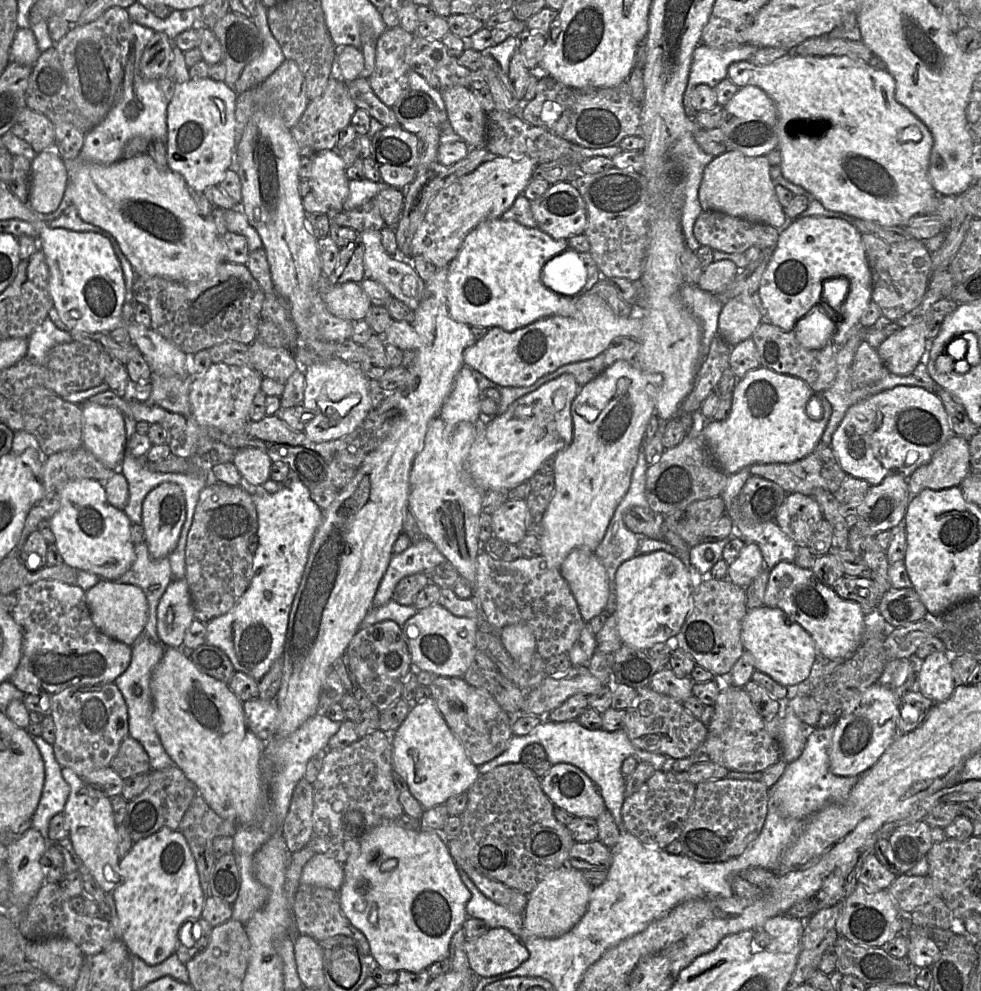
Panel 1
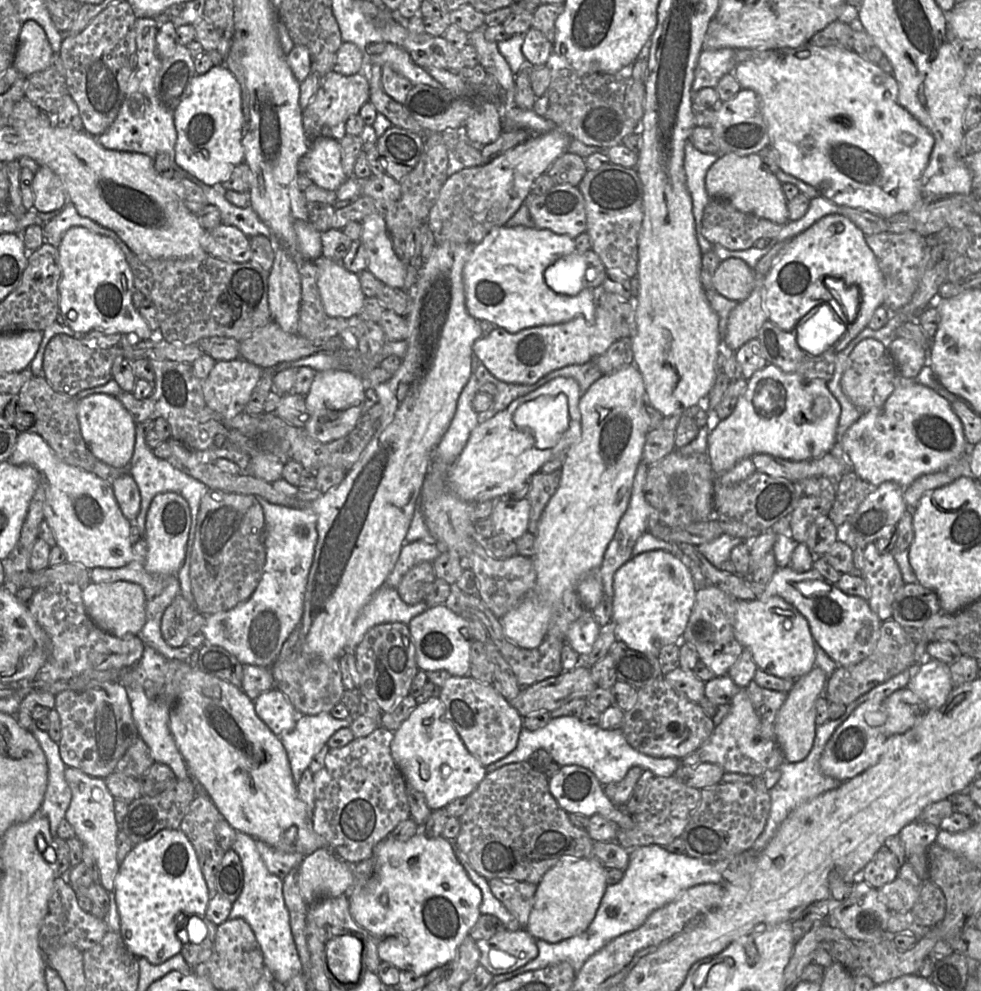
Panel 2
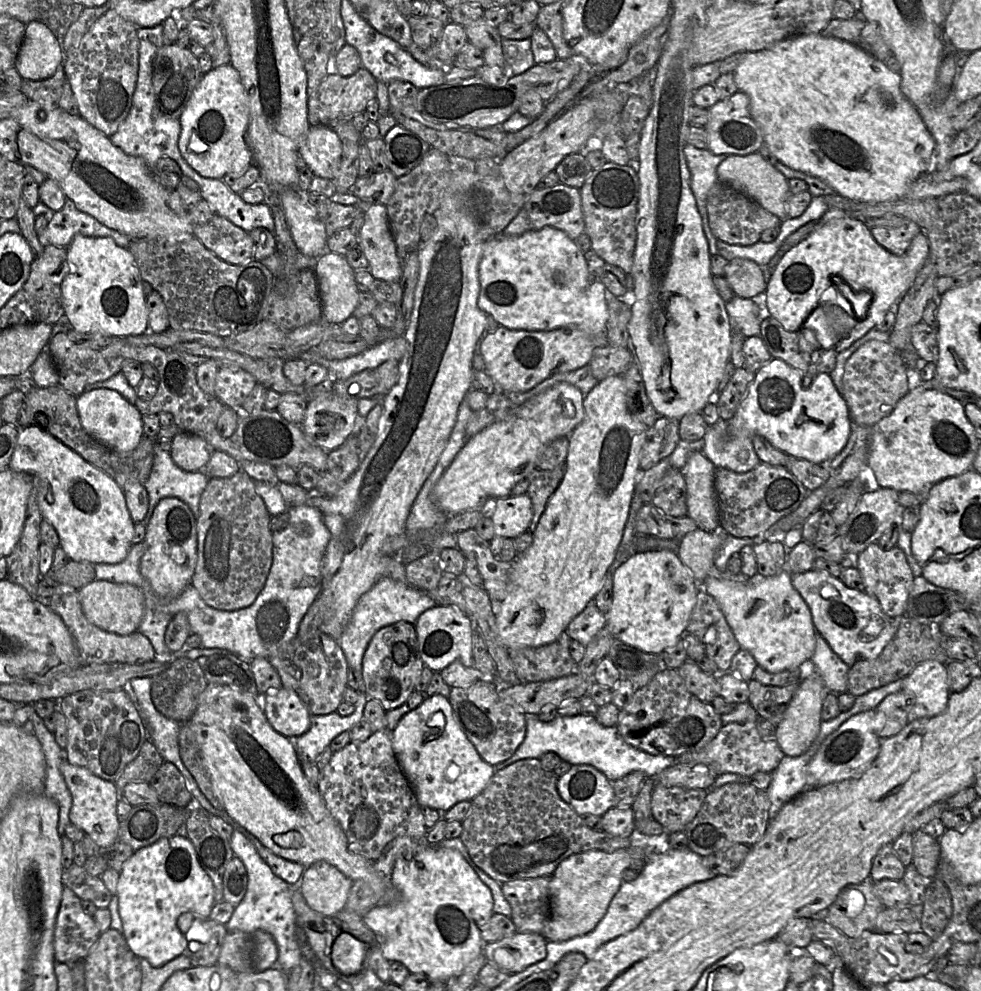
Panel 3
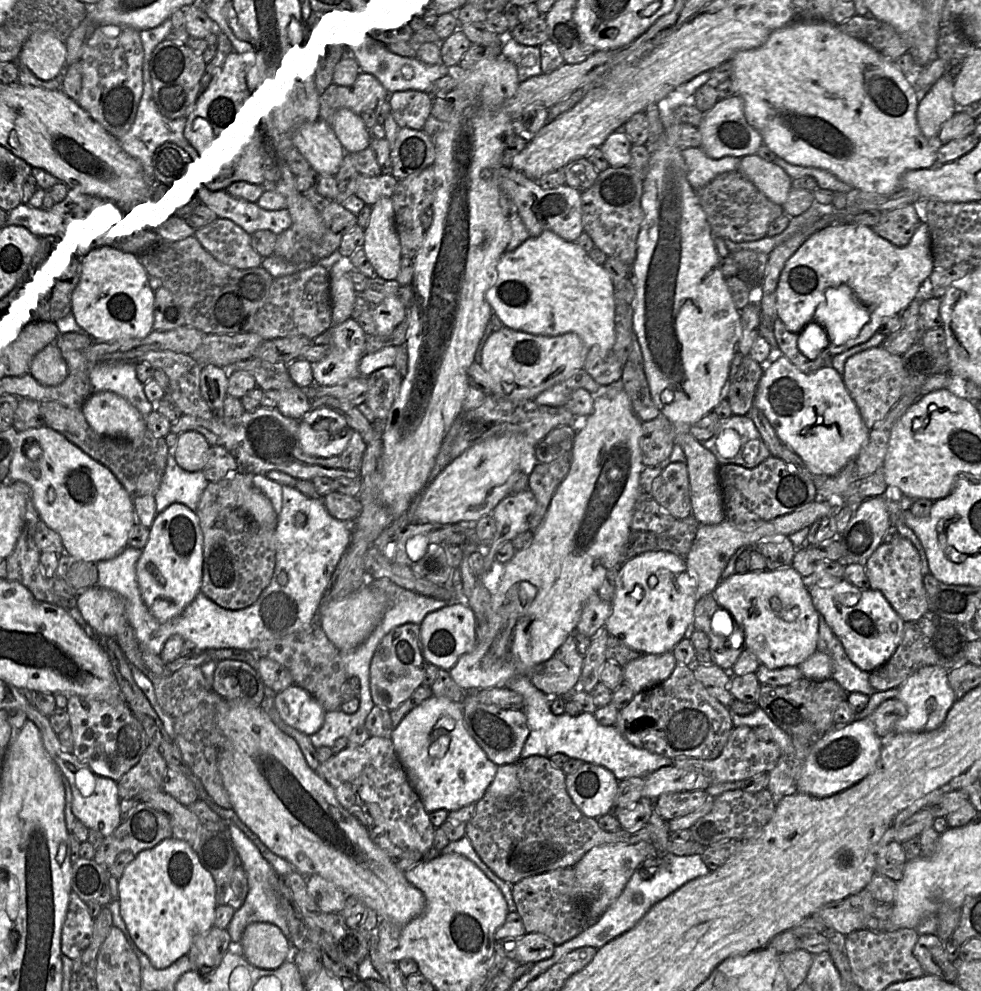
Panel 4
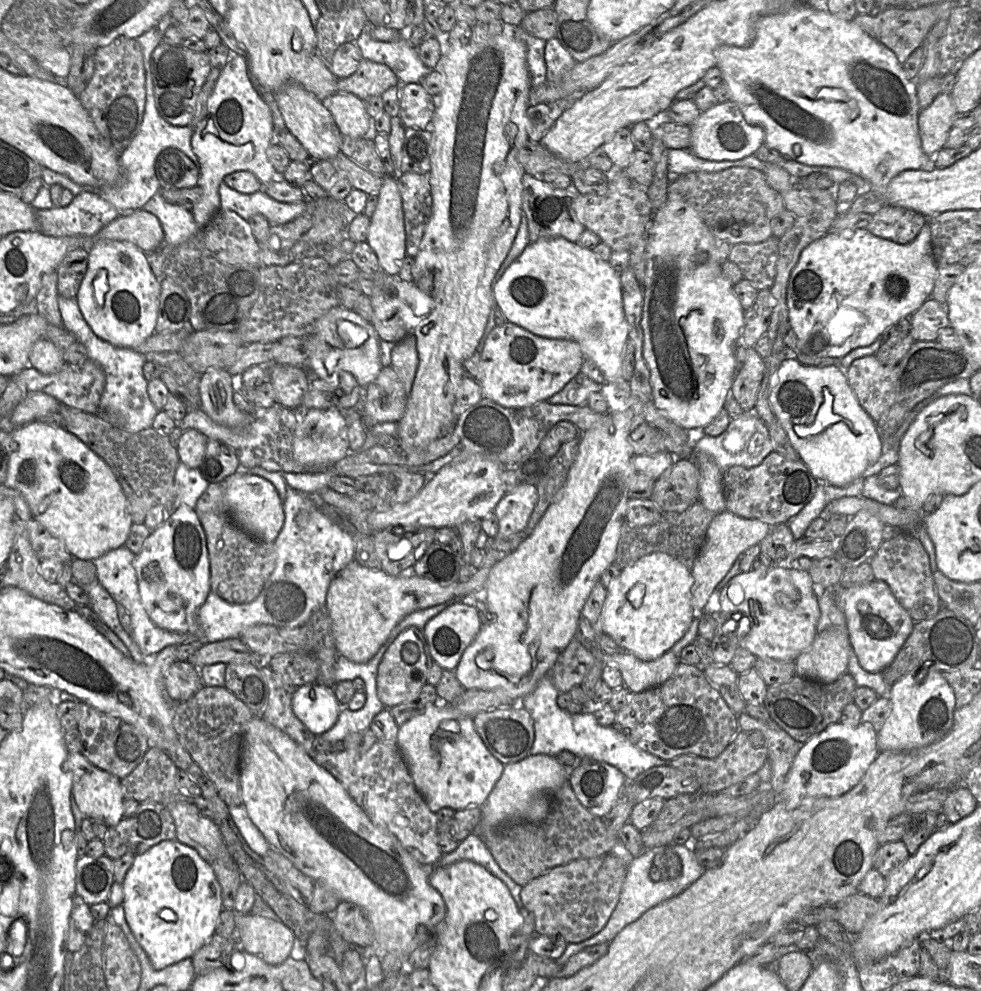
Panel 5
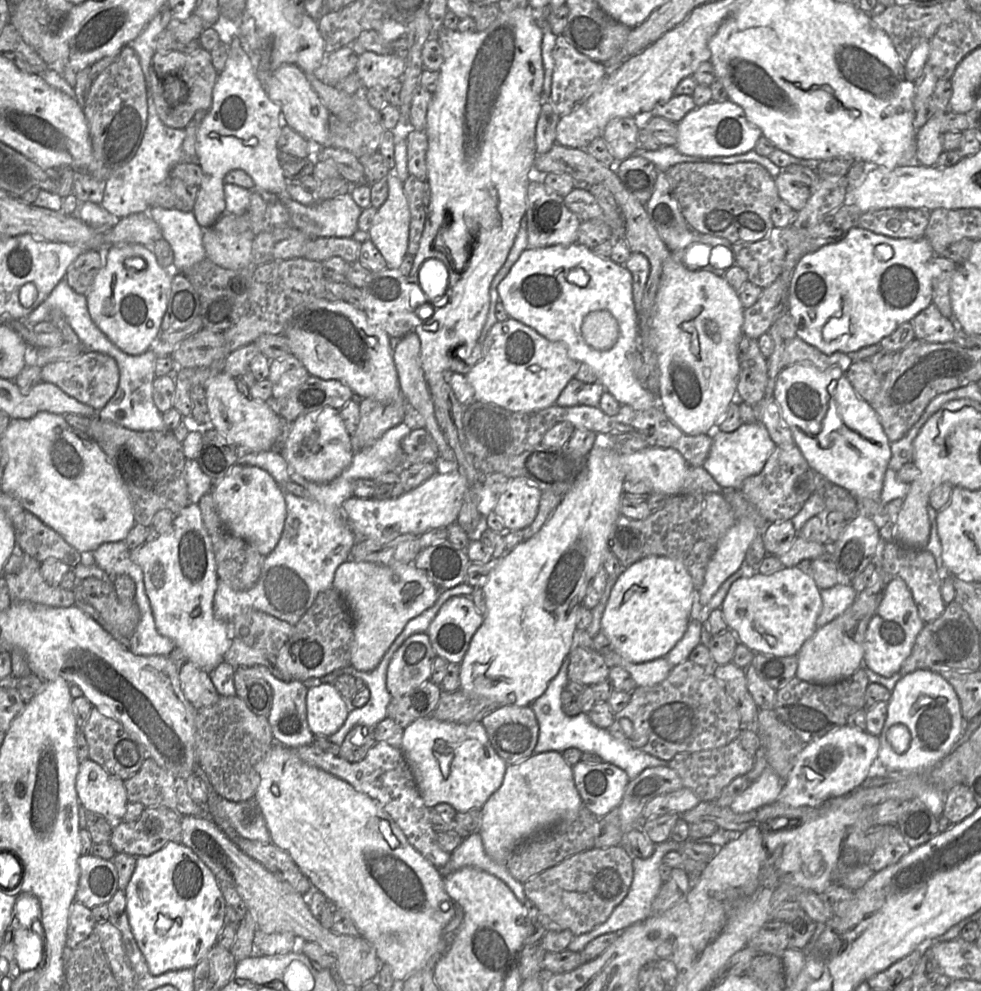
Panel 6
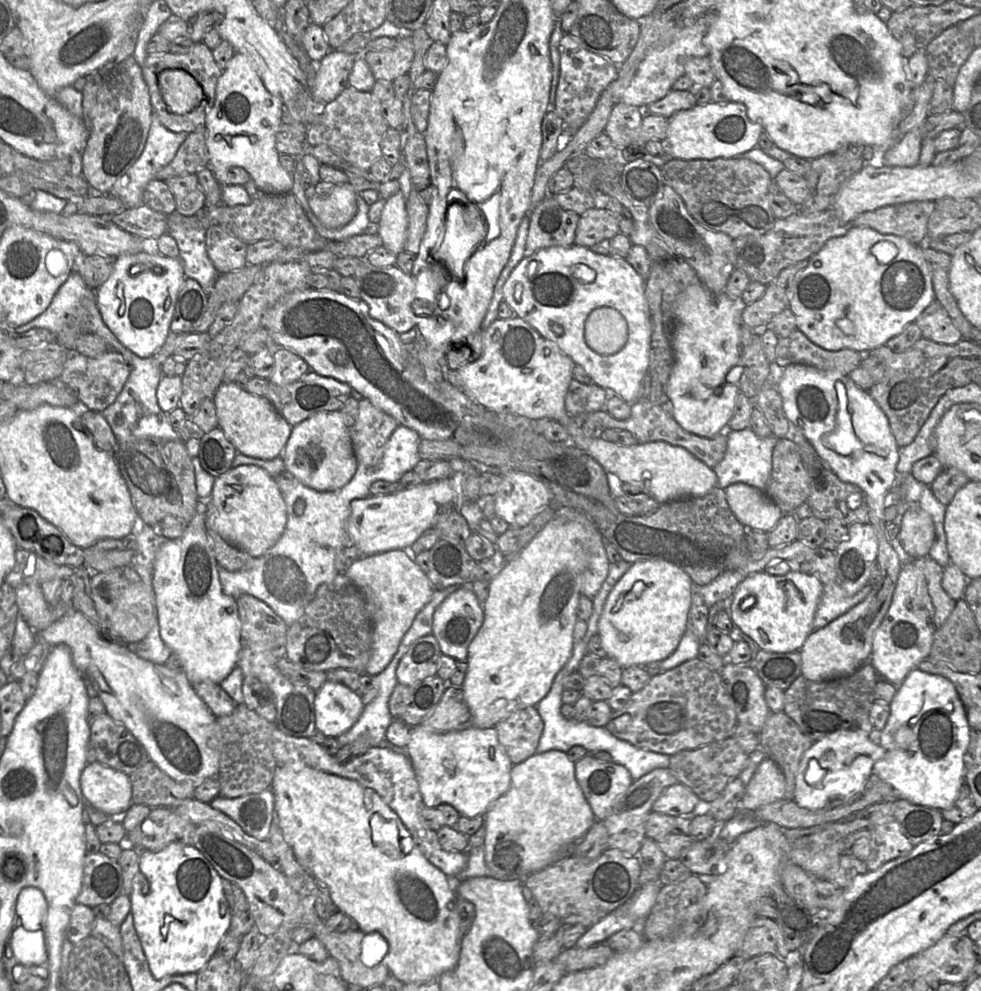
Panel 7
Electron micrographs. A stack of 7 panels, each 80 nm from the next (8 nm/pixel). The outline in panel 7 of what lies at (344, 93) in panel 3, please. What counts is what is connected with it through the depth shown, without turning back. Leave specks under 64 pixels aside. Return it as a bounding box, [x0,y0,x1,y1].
[362,37,414,81]

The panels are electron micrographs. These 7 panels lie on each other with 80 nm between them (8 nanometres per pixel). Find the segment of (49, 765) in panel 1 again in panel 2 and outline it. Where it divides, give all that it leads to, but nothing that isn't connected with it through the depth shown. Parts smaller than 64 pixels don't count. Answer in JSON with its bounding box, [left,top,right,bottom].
[29,719,72,838]

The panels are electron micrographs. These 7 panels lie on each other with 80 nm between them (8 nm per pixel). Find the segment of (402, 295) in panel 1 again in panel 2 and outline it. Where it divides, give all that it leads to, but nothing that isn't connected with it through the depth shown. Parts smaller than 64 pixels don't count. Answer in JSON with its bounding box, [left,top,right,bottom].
[360,213,407,289]

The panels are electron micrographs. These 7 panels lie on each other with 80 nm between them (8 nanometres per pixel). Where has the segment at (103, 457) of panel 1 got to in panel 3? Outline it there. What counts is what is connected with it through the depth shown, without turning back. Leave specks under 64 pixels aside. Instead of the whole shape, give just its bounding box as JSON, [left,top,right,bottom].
[76,388,144,453]

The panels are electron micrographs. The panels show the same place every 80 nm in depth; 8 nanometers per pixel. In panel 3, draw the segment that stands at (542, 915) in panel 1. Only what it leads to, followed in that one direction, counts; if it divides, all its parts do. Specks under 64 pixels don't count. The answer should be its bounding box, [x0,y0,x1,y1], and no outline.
[541,830,670,943]

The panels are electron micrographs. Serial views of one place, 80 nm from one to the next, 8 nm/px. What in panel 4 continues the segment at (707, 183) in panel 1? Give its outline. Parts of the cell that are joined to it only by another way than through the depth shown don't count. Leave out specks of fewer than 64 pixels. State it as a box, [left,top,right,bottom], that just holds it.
[738,154,792,204]

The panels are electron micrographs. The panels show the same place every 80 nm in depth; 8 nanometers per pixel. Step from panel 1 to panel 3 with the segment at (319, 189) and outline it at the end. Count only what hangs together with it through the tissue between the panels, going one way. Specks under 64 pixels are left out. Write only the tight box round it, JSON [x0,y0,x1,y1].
[299,126,342,180]

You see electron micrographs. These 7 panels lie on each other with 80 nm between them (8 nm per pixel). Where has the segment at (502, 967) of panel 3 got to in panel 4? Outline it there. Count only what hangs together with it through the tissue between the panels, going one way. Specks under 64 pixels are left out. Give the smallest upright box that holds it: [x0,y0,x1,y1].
[503,933,556,963]

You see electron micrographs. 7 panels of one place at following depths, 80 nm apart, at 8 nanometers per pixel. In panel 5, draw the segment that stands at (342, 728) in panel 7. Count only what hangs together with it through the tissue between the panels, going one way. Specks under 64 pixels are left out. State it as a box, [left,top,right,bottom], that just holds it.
[292,683,342,735]

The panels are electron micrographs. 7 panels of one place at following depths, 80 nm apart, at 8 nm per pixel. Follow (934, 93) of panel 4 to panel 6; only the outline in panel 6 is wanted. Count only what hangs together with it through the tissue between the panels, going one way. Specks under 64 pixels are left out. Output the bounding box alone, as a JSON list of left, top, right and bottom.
[916,112,946,166]

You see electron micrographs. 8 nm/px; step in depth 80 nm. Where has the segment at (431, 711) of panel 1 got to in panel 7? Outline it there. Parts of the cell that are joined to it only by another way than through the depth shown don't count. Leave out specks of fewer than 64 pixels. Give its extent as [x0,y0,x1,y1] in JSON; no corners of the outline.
[405,725,513,817]

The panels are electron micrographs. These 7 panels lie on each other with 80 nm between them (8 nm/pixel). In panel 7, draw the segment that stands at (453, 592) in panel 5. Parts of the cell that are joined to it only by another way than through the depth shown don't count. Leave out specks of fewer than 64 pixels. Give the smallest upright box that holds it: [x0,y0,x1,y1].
[344,548,433,676]

